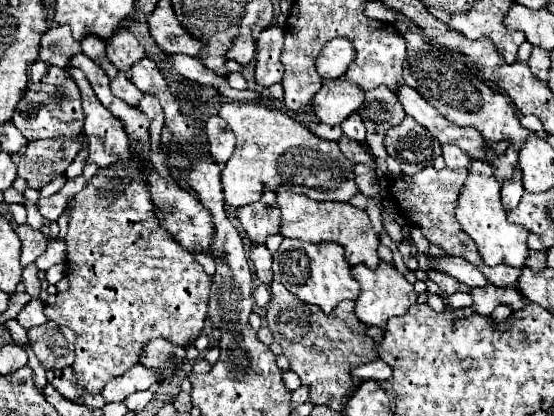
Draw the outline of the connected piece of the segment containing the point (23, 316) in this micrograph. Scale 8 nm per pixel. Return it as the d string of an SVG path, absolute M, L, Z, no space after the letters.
M30 300L18 314L18 322L20 326L24 326L26 330L28 328L34 328L34 326L40 326L46 322L46 316L44 316L44 302L42 300Z

